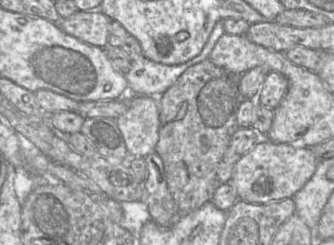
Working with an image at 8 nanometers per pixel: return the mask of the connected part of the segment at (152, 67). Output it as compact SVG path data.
M218 21L202 51L189 61L178 65L166 65L144 56L132 60L130 70L124 75L128 91L133 95L161 96L190 66L208 58L217 40L224 34L223 21Z

